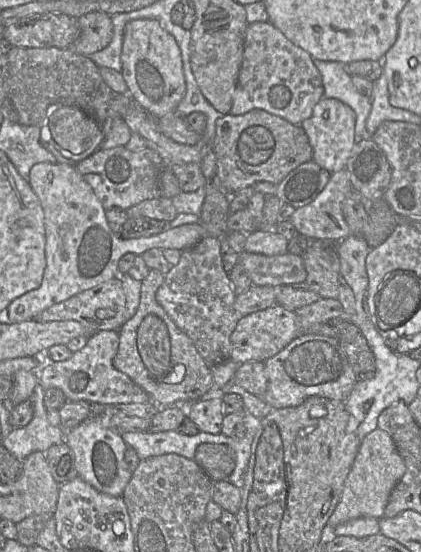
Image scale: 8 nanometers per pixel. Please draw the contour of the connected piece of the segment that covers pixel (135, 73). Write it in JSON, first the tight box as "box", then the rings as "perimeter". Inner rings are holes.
{"box":[121,18,186,118],"perimeter":[[[142,18],[126,24],[121,60],[122,76],[135,101],[154,118],[177,113],[176,108],[186,92],[181,50],[159,21]]]}

